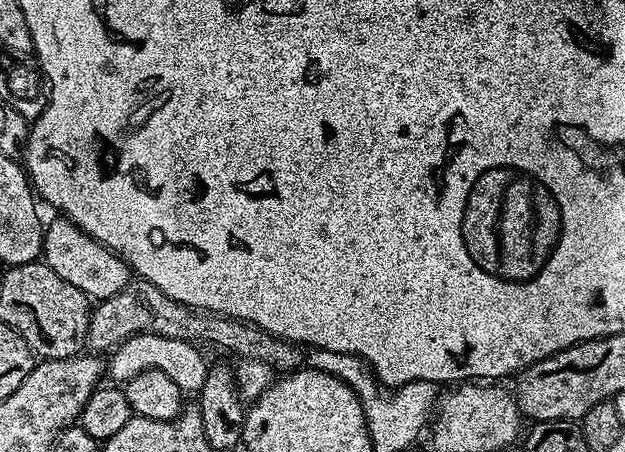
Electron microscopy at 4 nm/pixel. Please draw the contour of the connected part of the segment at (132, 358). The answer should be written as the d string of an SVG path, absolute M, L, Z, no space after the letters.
M131 335L111 352L106 363L106 375L113 384L123 385L138 377L138 373L161 371L185 393L199 393L208 376L209 360L204 360L201 348L192 341L178 341L161 335Z

